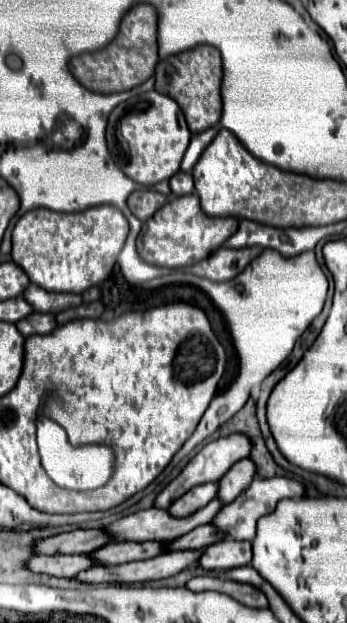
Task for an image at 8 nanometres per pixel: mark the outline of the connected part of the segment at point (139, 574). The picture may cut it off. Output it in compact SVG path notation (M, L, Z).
M169 551L161 553L153 559L125 563L125 565L107 565L107 567L91 567L89 571L77 573L73 579L87 585L99 583L143 583L157 581L177 575L189 563L199 559L201 551Z

